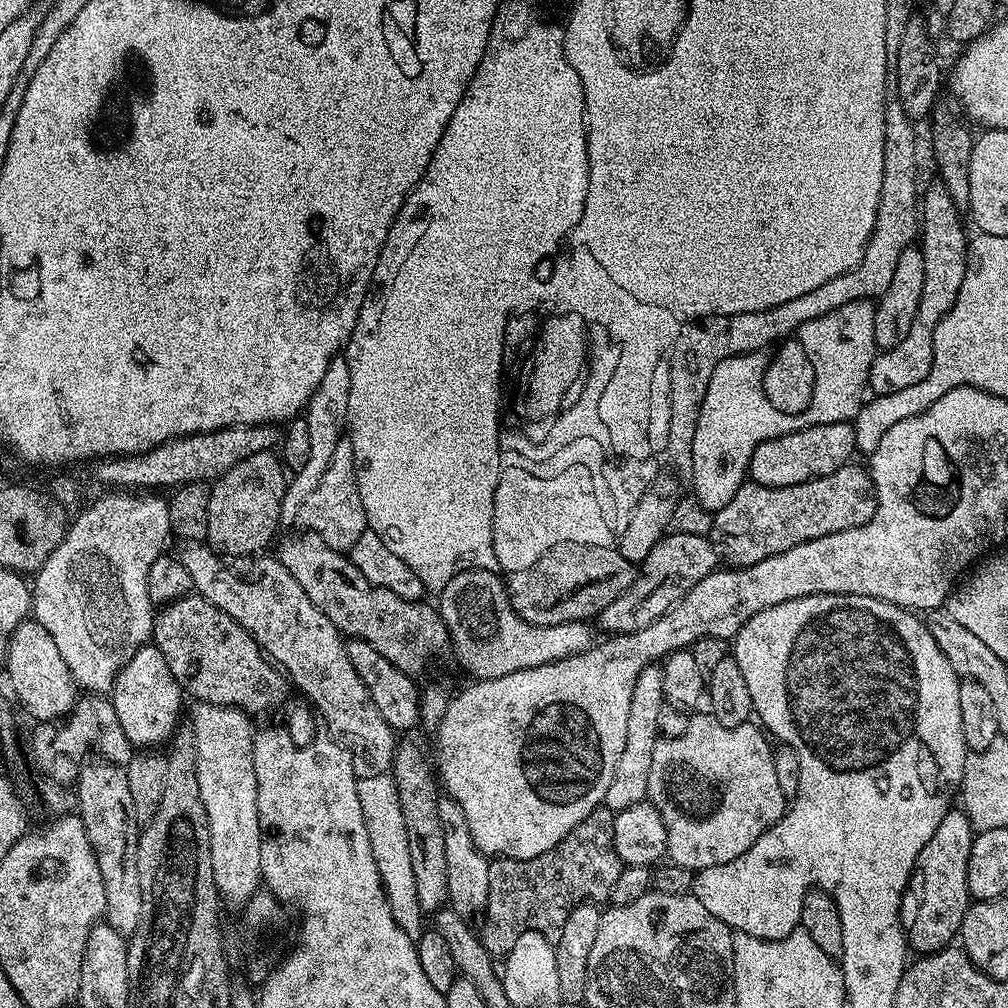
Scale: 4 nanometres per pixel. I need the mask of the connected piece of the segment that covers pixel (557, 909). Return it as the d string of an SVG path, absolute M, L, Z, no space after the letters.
M598 806L586 818L582 818L582 822L578 822L578 826L574 826L574 830L570 830L570 834L566 834L566 838L562 838L562 842L558 842L558 846L554 846L550 850L546 850L546 854L538 854L538 858L510 858L509 856L501 856L493 859L490 863L490 894L486 898L486 906L482 913L484 925L478 928L478 935L482 946L494 958L503 958L507 956L510 950L514 950L514 942L518 942L518 938L527 932L543 932L545 934L558 934L562 930L562 926L566 926L566 918L570 918L570 910L574 910L580 904L595 901L595 896L611 897L614 890L614 884L618 882L618 876L622 865L618 854L616 853L616 843L614 842L614 813L611 808Z

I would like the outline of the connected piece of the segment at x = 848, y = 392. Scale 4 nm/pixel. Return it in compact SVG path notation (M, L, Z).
M871 299L851 300L800 325L799 342L812 358L814 366L814 392L809 408L797 416L782 414L767 401L763 393L763 376L769 357L763 351L744 352L714 366L692 439L690 492L693 497L696 495L697 502L708 514L722 510L722 506L726 506L726 502L738 494L740 487L749 479L750 458L762 442L797 432L812 424L847 424L854 421L865 403L868 375L878 355L874 342L875 309Z

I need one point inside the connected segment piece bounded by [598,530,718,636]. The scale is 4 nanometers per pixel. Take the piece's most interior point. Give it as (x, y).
(680, 560)

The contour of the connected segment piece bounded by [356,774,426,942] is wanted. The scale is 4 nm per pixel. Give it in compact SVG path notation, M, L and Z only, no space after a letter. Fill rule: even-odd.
M390 774L361 776L356 785L358 802L362 802L366 834L370 834L370 850L374 850L374 863L378 866L378 874L382 878L390 910L394 914L394 922L398 922L402 931L415 942L425 932L426 924L418 902L418 882L414 882L414 865L410 862L410 838L406 838L406 821L402 818L402 806L398 806L398 786Z

